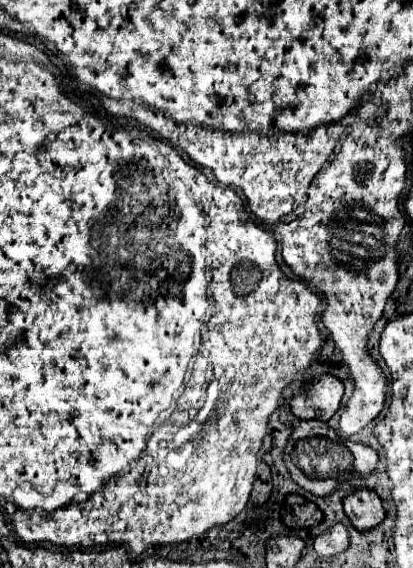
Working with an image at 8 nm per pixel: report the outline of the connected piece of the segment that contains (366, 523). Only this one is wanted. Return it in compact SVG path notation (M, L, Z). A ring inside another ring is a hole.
M367 489L349 495L343 507L345 507L345 515L349 517L351 525L357 531L371 531L385 519L385 509L381 499L377 497L377 493Z

